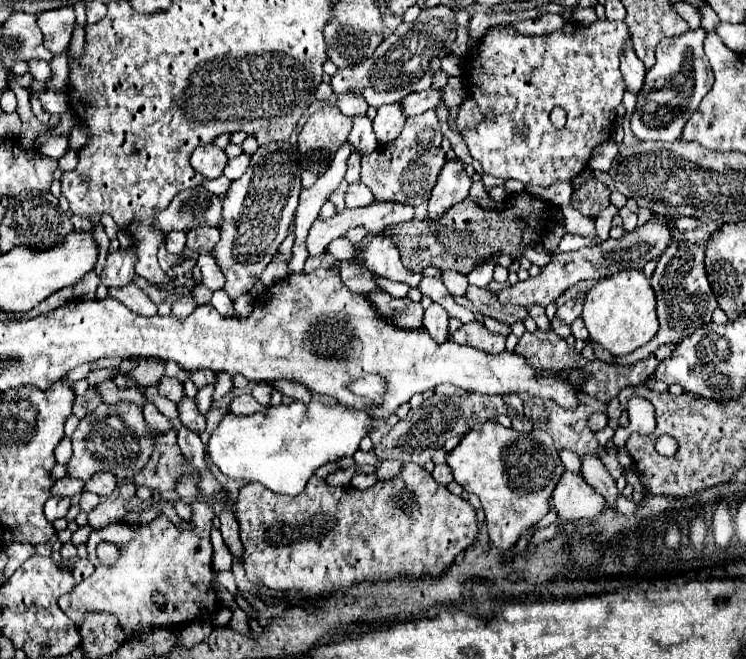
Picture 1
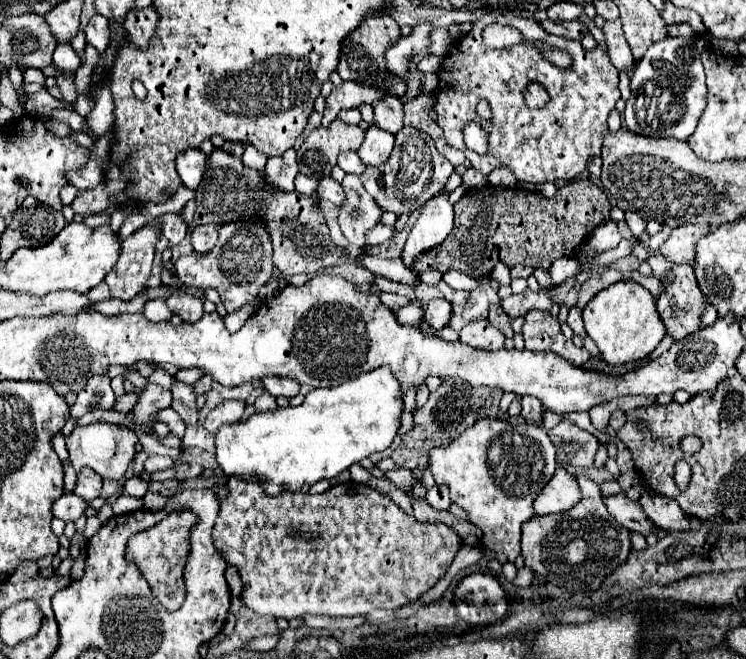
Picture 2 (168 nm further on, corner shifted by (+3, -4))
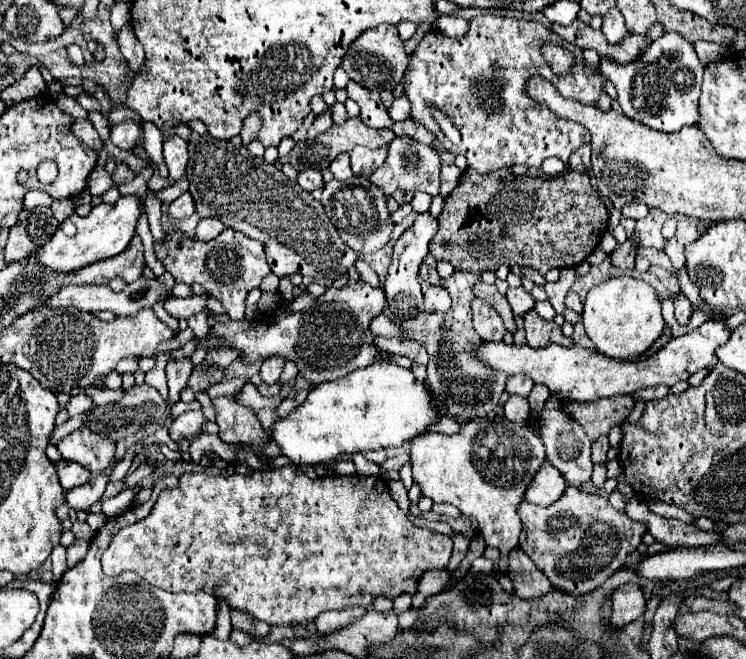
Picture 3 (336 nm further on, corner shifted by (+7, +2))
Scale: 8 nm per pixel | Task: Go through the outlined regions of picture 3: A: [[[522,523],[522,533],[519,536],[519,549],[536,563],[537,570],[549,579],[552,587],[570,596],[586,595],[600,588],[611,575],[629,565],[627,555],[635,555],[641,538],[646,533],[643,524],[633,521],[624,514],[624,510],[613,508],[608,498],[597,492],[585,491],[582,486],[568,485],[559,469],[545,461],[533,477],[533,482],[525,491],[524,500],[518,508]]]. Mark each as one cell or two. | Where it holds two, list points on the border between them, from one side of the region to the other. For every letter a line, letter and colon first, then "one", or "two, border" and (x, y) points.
A: two, border (568, 485), (562, 495), (551, 504), (535, 504), (524, 500)

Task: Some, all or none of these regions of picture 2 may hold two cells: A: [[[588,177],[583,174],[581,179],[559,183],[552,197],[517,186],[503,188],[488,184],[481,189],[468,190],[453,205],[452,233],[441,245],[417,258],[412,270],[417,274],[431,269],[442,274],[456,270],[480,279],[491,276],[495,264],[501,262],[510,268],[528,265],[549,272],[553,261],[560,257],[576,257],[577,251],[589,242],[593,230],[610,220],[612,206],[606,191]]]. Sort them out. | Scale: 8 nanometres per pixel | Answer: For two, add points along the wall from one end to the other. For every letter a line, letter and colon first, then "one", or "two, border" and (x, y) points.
A: one

